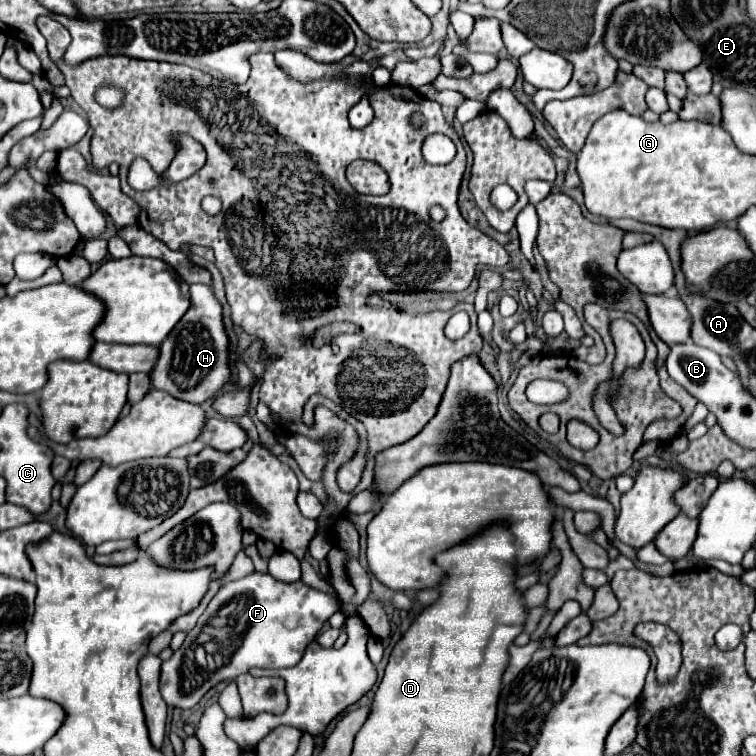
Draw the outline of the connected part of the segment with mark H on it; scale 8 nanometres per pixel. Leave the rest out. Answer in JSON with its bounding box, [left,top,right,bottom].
[150,283,230,403]

